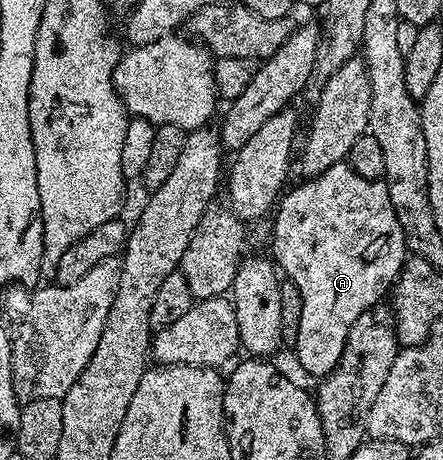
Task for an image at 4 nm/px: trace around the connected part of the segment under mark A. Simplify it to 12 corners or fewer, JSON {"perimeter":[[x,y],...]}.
{"perimeter":[[348,161],[277,202],[309,374],[386,297],[407,251],[387,184]]}

